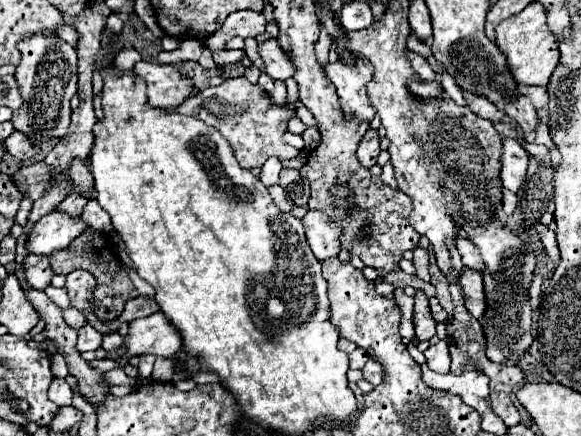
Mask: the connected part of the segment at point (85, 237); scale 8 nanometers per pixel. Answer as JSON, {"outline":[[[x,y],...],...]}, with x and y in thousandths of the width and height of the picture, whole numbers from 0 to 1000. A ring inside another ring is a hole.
{"outline":[[[146,525],[126,557],[122,567],[88,585],[88,617],[91,626],[122,626],[129,617],[146,617],[153,622],[157,631],[164,631],[167,640],[167,663],[164,663],[164,695],[160,695],[160,709],[164,709],[164,722],[177,736],[191,736],[198,732],[208,713],[212,713],[212,695],[225,681],[236,681],[236,663],[229,658],[229,649],[222,644],[219,626],[208,617],[205,608],[205,594],[201,594],[201,580],[198,580],[198,567],[194,557],[188,553],[184,539],[177,539],[174,530],[164,530],[164,525]]]}

